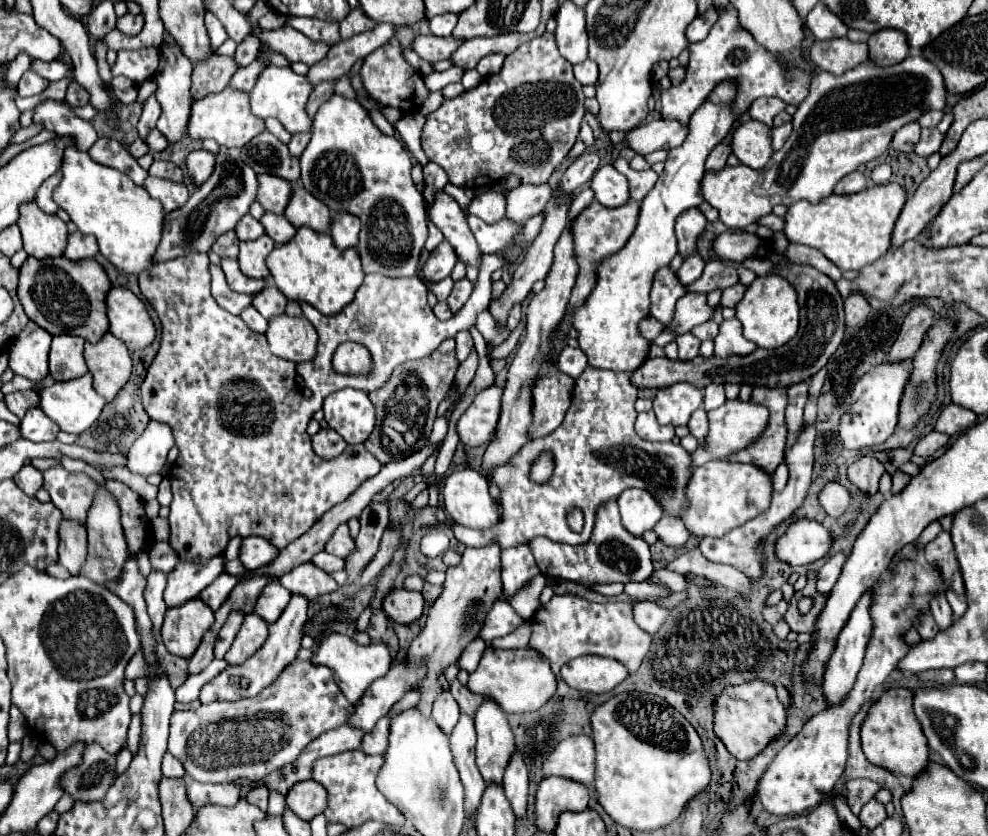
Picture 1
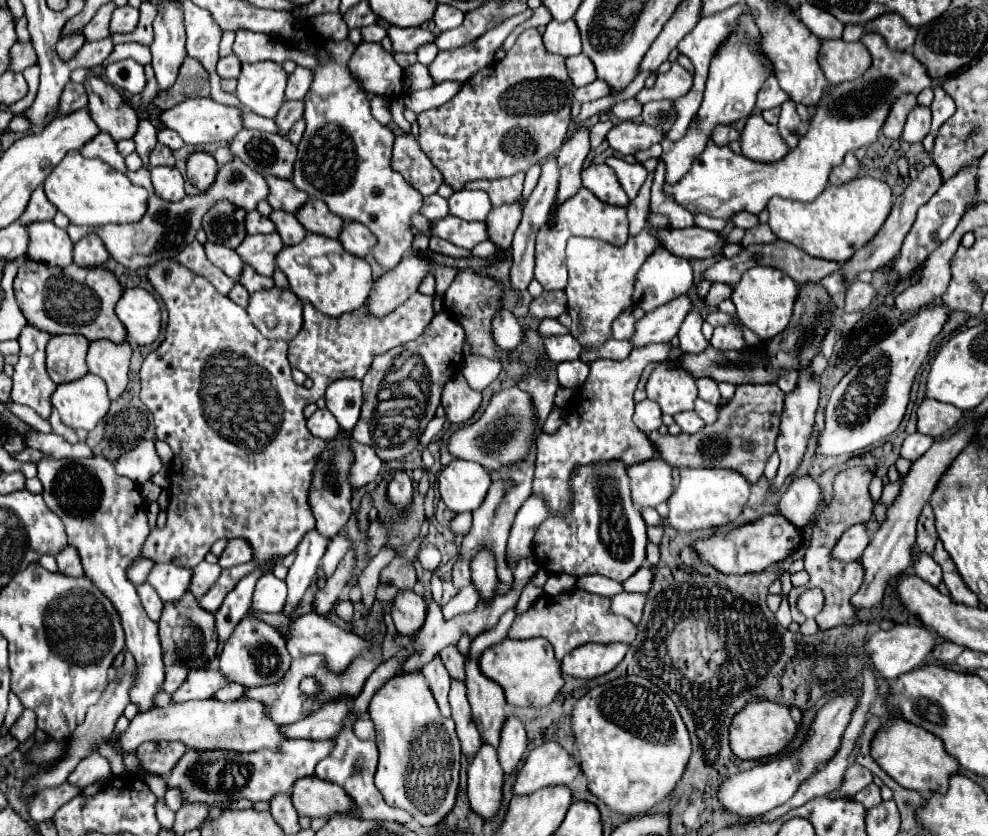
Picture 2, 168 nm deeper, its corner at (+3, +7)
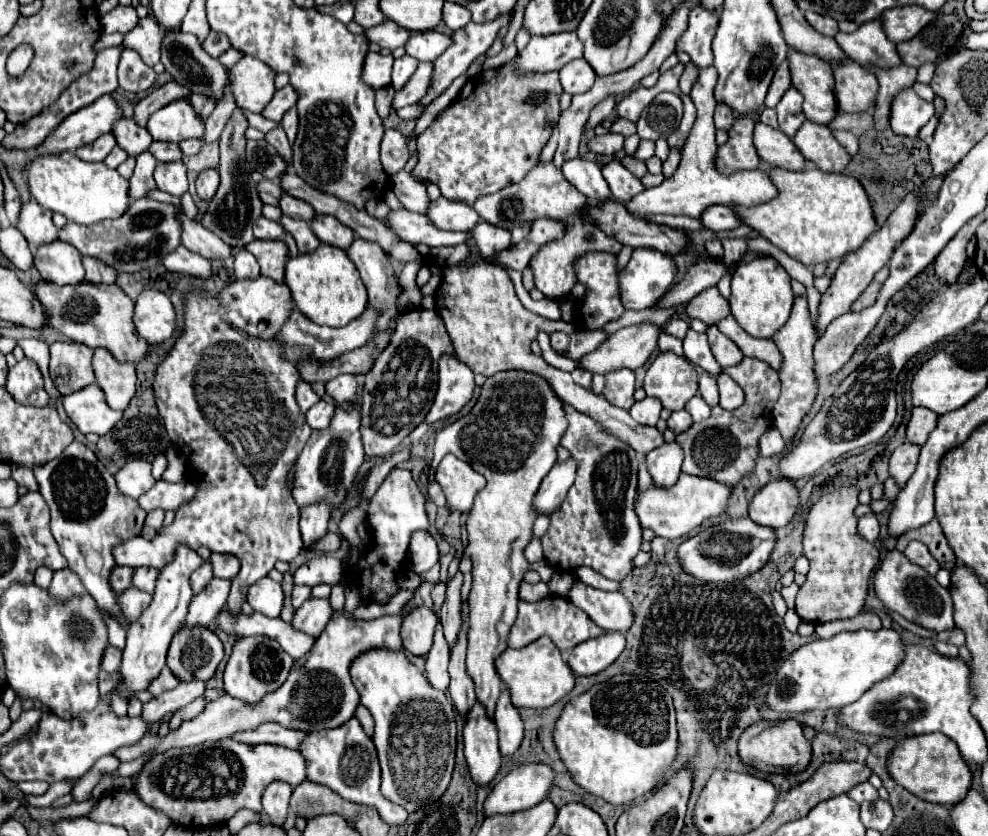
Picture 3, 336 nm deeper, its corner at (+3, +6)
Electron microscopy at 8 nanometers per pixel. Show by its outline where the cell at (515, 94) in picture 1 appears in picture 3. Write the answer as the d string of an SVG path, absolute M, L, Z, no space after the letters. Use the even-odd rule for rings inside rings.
M508 63L500 69L480 71L466 81L452 105L444 109L440 117L418 137L418 163L412 169L412 175L424 183L438 185L442 197L466 203L470 207L478 197L514 185L540 161L540 151L552 133L550 123L560 115L560 95L562 85L558 81L558 73L532 73L518 77L514 69L508 69Z

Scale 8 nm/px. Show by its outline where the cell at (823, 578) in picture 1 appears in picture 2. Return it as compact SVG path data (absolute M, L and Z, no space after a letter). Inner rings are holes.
M856 524L852 528L848 528L842 538L838 540L838 544L832 548L832 558L838 562L854 562L862 556L864 548L870 544L868 534L866 534L866 526L864 524Z

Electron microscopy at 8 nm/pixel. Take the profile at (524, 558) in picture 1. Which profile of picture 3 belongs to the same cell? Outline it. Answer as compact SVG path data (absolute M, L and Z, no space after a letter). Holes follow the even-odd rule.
M574 457L556 463L550 469L550 473L544 477L544 485L540 485L540 493L536 493L536 509L540 509L540 513L556 511L564 501L568 489L572 487L574 477L576 477Z

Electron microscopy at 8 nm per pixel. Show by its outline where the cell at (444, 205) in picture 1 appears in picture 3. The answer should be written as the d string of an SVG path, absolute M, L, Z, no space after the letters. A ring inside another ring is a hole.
M416 155L410 157L406 167L392 177L392 191L396 193L396 197L398 197L398 201L402 203L404 209L424 213L424 209L428 209L428 205L430 205L430 199L426 195L424 185L414 181L408 173L408 169L412 169L414 165L416 165Z

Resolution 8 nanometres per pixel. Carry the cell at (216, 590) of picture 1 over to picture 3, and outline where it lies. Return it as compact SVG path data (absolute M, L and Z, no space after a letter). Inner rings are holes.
M204 561L192 575L190 575L190 587L194 593L200 593L200 589L204 589L212 579L212 565L210 561Z

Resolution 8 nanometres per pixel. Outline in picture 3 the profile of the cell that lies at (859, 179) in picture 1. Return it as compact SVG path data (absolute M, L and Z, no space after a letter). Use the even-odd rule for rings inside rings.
M804 121L802 129L796 131L794 139L798 151L812 163L816 163L822 171L842 173L850 161L846 149L834 139L828 127Z

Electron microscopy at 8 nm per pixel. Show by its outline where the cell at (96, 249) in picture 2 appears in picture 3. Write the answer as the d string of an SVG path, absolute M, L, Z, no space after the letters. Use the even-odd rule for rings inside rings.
M84 257L82 263L86 269L86 281L88 283L94 283L94 285L116 283L116 271L110 265L104 265L102 261L96 261L94 257Z

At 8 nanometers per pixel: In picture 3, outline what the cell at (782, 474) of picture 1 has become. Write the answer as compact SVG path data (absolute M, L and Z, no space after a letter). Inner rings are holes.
M770 427L768 433L760 437L760 455L762 457L774 457L784 451L784 439L776 427Z

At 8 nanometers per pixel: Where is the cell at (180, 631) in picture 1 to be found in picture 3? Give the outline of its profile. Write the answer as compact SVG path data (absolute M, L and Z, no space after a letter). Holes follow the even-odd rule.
M180 629L168 649L168 667L180 681L210 681L224 649L208 629Z

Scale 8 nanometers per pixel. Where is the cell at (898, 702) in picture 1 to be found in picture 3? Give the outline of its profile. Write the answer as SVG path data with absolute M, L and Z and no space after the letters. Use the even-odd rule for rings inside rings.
M942 733L906 737L906 741L900 741L900 745L892 751L888 771L912 795L946 807L954 807L956 803L960 803L972 785L972 771L968 763L960 757L956 743Z

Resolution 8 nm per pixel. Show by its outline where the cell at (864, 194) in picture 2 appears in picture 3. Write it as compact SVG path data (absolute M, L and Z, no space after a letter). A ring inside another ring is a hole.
M812 163L798 173L768 167L768 175L778 189L778 195L772 201L756 207L732 205L732 209L744 225L756 229L762 237L804 265L842 259L846 253L856 251L876 231L868 195L854 177L844 173L824 173Z

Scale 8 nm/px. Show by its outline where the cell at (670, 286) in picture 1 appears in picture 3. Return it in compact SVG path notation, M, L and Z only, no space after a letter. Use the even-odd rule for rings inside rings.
M634 249L632 259L620 273L620 299L624 309L654 307L672 287L676 265L654 249Z

